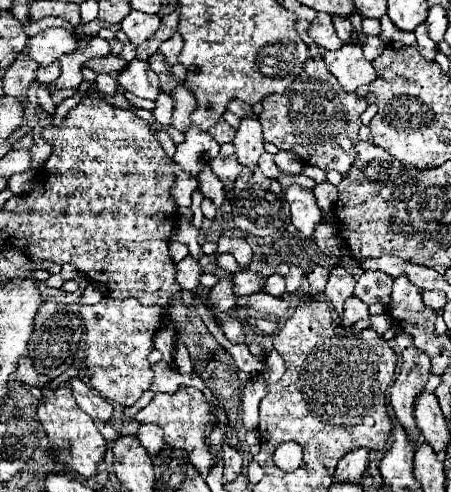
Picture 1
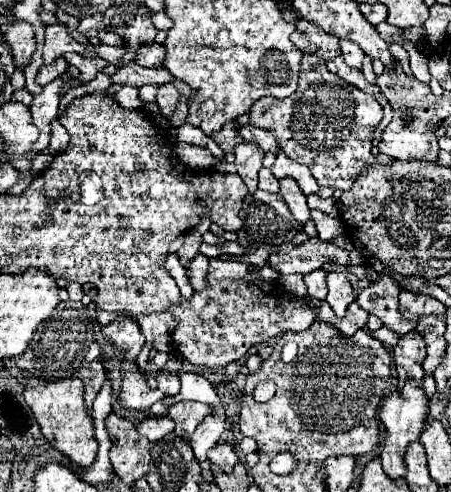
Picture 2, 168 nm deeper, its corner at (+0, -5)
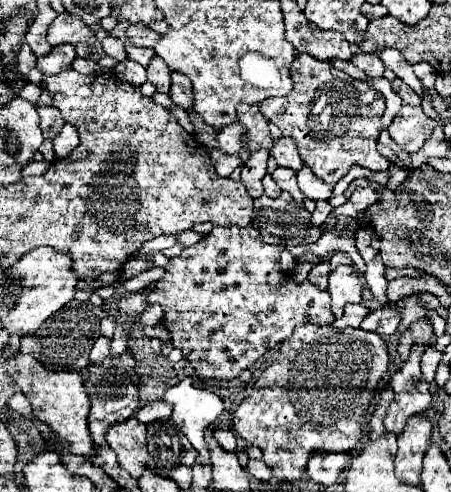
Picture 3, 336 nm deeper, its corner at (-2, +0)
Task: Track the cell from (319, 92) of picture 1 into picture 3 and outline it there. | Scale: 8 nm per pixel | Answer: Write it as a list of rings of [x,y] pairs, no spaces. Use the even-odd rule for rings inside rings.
[[[301,53],[297,57],[295,65],[291,65],[291,71],[295,83],[293,91],[285,97],[269,97],[261,101],[259,109],[267,117],[267,121],[275,123],[281,129],[281,135],[295,139],[303,163],[311,167],[313,173],[327,185],[335,185],[339,179],[343,179],[351,165],[361,165],[371,171],[387,171],[389,161],[377,153],[377,137],[381,129],[381,117],[385,111],[385,97],[369,83],[347,77],[347,73],[335,69],[331,61],[321,61],[307,53]]]

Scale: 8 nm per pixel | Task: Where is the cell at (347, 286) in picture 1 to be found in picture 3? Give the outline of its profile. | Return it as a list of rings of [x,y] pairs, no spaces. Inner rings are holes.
[[[339,265],[329,275],[327,291],[331,293],[331,307],[335,317],[341,317],[347,303],[361,303],[361,281],[351,265]]]

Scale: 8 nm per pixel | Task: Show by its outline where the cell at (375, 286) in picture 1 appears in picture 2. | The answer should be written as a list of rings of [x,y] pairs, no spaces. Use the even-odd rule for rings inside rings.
[[[385,274],[379,282],[373,282],[369,288],[361,290],[361,294],[357,296],[357,304],[365,308],[369,314],[379,316],[389,330],[405,335],[415,329],[418,319],[403,320],[401,318],[399,304],[397,304],[399,292],[401,288],[395,284],[395,280]]]

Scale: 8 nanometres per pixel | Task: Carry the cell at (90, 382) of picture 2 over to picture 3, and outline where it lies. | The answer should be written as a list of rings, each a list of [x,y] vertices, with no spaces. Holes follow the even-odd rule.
[[[99,337],[99,339],[95,341],[91,353],[89,353],[89,363],[91,363],[91,361],[93,361],[93,363],[101,363],[107,355],[109,355],[109,339]]]

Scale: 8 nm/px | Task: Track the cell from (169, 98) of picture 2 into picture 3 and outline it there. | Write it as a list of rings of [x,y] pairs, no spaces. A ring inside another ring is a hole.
[[[153,57],[147,65],[147,81],[151,81],[155,85],[155,89],[161,93],[169,93],[169,85],[171,85],[169,73],[171,73],[171,69],[167,65],[163,65],[163,61],[159,61],[159,57]]]

